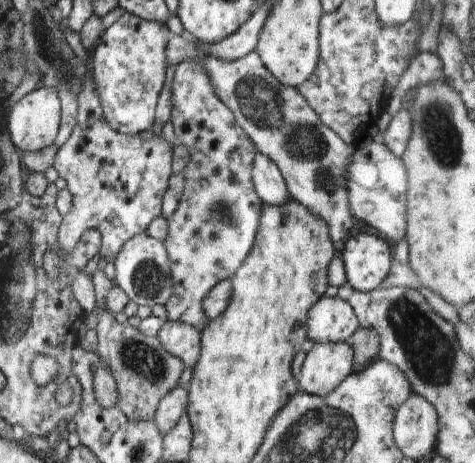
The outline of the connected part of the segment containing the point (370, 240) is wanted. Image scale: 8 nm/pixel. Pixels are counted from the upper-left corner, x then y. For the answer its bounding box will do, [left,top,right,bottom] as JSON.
[340,232,393,291]

